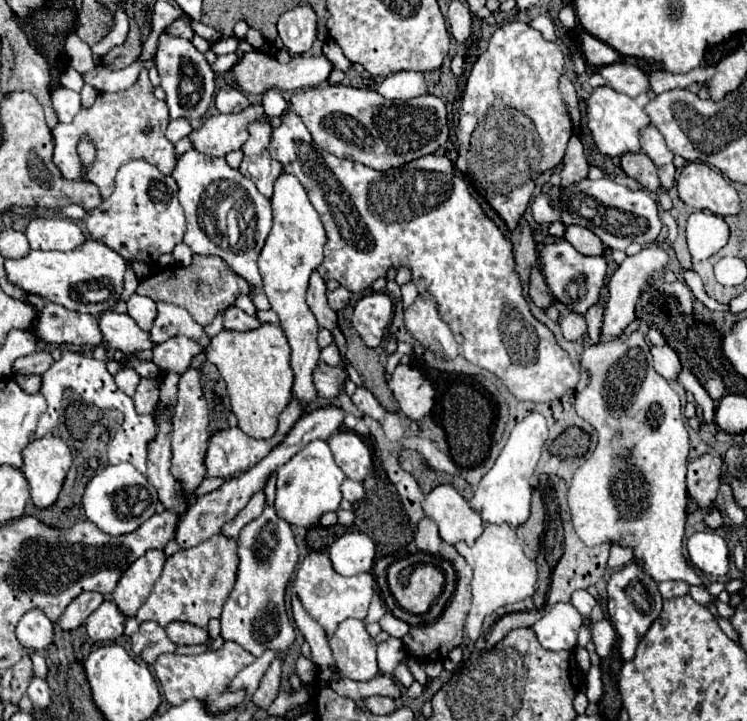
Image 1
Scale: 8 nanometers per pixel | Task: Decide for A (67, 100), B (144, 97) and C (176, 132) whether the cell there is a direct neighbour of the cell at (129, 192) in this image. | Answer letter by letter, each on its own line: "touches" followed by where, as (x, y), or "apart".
A: apart
B: touches (130, 160)
C: apart

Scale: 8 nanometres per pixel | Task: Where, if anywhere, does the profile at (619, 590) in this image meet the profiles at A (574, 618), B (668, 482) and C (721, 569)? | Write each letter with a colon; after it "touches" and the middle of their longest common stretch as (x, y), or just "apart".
A: apart
B: touches (646, 572)
C: apart

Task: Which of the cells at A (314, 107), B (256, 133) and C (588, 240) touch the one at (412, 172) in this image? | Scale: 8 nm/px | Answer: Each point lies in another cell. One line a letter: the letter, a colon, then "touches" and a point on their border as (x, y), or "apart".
A: touches (350, 158)
B: touches (270, 154)
C: apart

